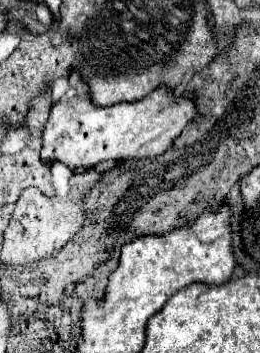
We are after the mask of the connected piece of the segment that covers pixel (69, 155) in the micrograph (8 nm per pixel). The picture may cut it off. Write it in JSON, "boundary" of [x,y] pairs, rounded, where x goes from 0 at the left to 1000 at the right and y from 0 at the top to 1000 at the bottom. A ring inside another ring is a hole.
{"boundary":[[[304,207],[265,218],[265,229],[296,263],[204,292],[165,365],[158,456],[235,456],[273,484],[373,479],[404,456],[450,456],[504,479],[550,450],[581,450],[650,428],[665,399],[765,320],[735,275],[673,275],[642,241],[604,246],[527,292],[381,303],[350,286],[342,235]]]}

